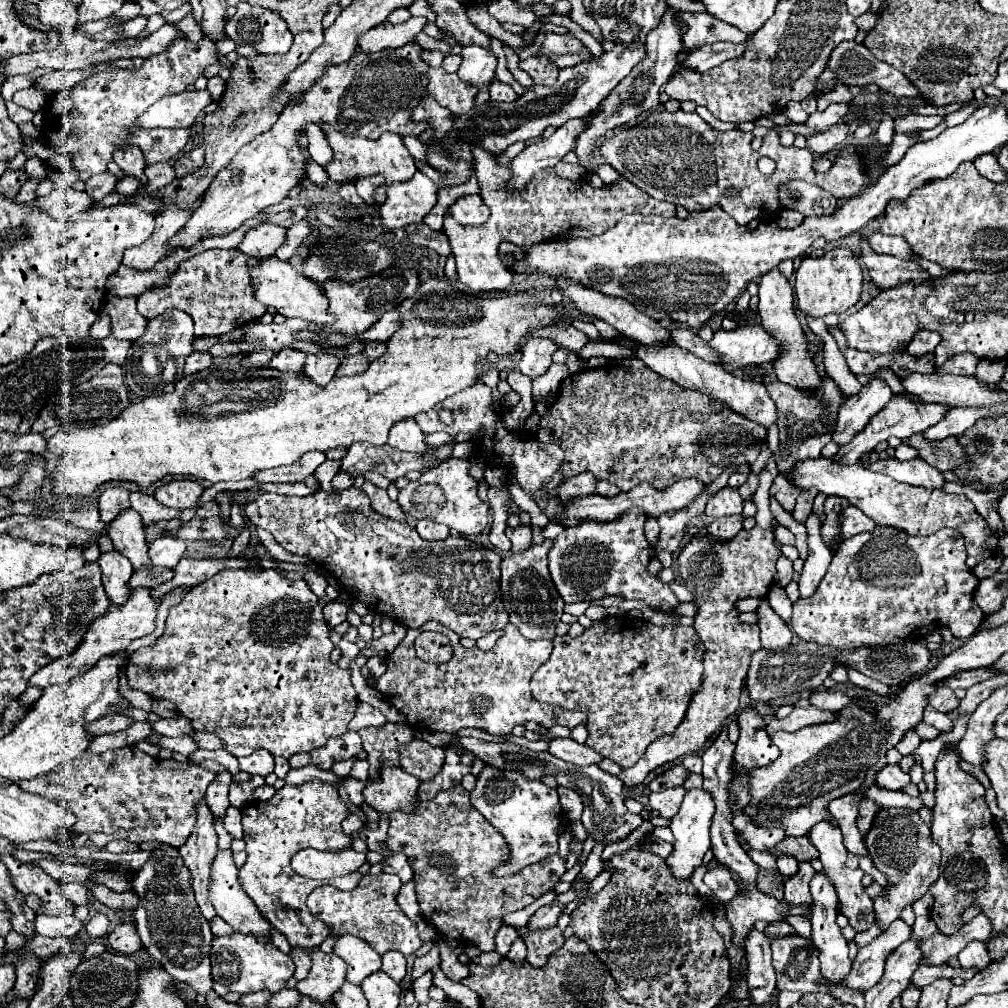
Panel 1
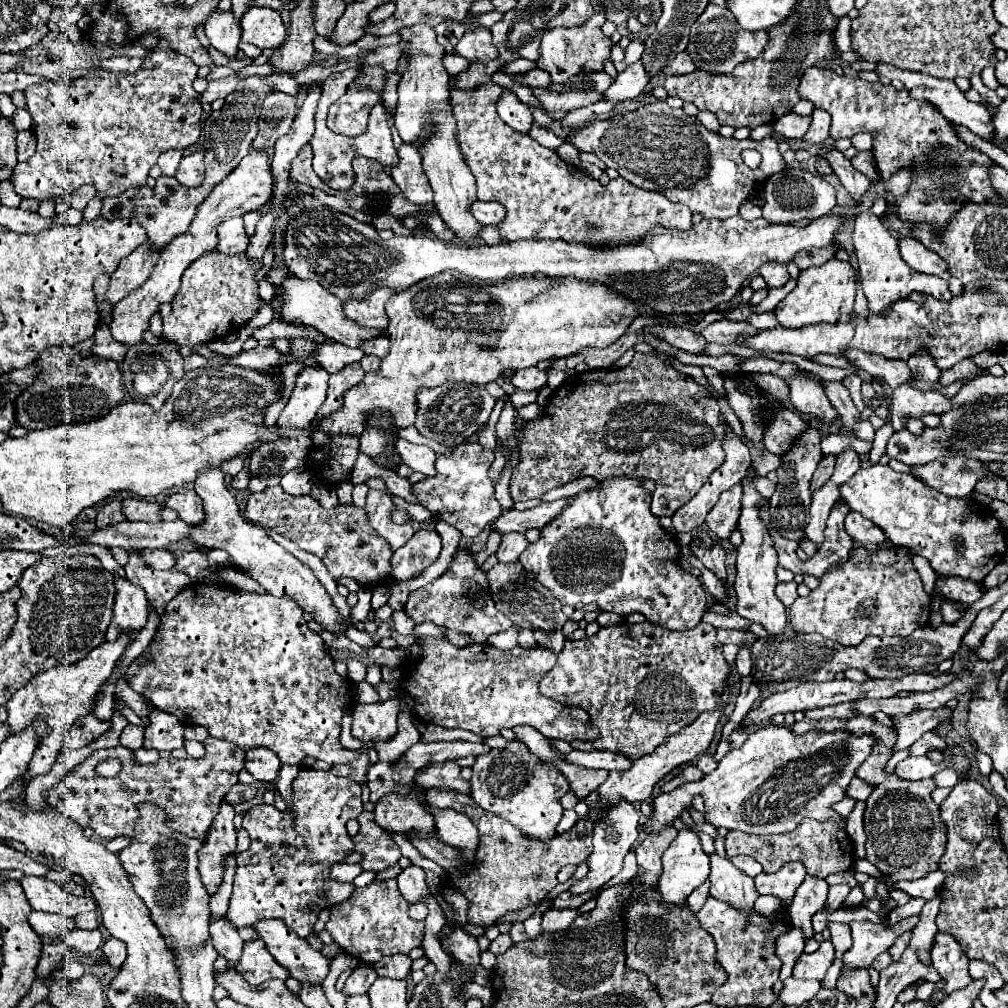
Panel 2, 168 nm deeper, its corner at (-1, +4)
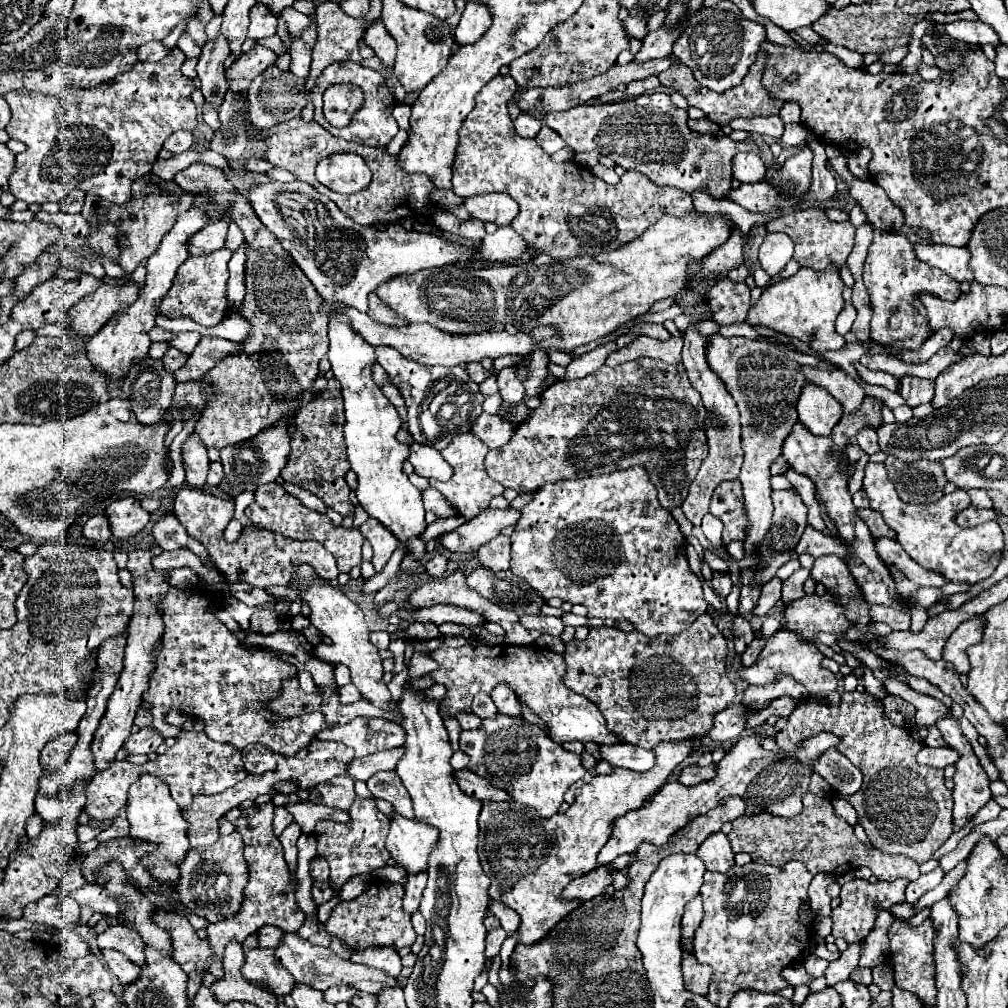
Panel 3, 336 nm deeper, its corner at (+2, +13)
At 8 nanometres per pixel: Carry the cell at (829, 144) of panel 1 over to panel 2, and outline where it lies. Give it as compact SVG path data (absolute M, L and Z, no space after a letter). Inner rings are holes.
M837 150L829 152L829 154L827 154L827 160L831 162L833 172L835 172L837 178L841 180L843 188L851 194L851 198L853 198L857 204L861 204L861 196L865 194L865 188L869 188L869 184L871 184L869 178L865 178L859 170L855 170L855 168L851 166L851 162L849 162L847 158L843 158L843 154L837 152Z

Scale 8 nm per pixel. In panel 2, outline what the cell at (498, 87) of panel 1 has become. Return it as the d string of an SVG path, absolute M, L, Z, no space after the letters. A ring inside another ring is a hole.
M503 92L503 96L497 102L497 114L499 118L511 126L515 132L527 134L533 124L533 114L531 110L519 102L519 98L513 92Z

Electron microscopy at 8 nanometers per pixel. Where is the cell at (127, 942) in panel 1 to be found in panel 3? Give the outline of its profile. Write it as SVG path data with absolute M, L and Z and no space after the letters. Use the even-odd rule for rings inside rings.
M102 949L102 957L104 957L104 963L112 969L112 973L118 977L120 985L124 983L132 983L134 979L138 979L138 967L120 951L116 949Z

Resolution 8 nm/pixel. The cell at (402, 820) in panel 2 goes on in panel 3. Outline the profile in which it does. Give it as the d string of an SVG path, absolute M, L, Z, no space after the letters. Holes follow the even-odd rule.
M396 811L390 817L390 831L386 839L386 849L392 853L394 861L410 873L426 871L430 847L438 841L438 829L418 821L408 819Z

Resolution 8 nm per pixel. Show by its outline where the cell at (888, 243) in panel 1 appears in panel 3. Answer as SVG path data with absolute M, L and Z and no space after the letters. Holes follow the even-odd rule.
M914 243L914 253L920 261L928 263L930 267L942 269L956 281L974 281L968 271L968 253L964 247L950 247L938 243Z

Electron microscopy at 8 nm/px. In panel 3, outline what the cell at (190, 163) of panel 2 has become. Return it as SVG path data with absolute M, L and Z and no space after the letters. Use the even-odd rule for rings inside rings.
M192 163L190 167L178 171L174 181L190 193L224 195L220 197L218 205L228 205L230 217L244 231L244 239L250 247L246 267L246 297L240 313L252 323L252 331L242 343L242 351L238 355L250 357L260 353L260 359L246 361L242 369L230 369L224 359L208 371L210 375L206 375L206 381L212 381L218 393L216 397L208 399L200 423L196 423L192 431L192 435L198 437L208 449L220 451L228 445L252 439L258 435L258 431L262 431L262 427L270 427L270 423L276 423L286 411L298 411L314 397L310 383L318 377L318 361L328 351L328 319L318 315L320 295L316 293L314 285L300 271L294 259L282 251L278 239L254 215L250 203L236 193L230 181L226 181L222 169Z

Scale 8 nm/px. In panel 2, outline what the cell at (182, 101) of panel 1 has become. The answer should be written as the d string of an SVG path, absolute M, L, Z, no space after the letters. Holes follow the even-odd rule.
M227 76L227 78L221 78L221 80L209 82L209 88L203 94L199 94L199 102L203 104L203 102L213 102L217 98L227 98L235 90L239 80L241 80L239 76Z

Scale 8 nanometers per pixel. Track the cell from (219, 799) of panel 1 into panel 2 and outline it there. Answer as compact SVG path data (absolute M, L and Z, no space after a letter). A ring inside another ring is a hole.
M227 802L221 804L217 818L211 824L211 832L203 848L199 848L199 874L201 882L205 884L207 892L213 896L223 882L225 874L225 858L235 854L237 846L237 832L233 826L235 810Z

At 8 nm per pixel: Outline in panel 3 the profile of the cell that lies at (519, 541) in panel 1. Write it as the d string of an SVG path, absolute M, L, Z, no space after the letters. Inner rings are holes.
M498 535L484 543L478 549L478 559L484 567L490 567L492 571L502 571L508 569L510 565L510 537Z

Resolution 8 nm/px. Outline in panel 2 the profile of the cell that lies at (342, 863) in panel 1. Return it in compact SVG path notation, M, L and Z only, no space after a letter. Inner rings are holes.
M333 864L331 866L333 880L341 880L341 882L353 882L355 876L359 876L361 872L363 872L361 864Z

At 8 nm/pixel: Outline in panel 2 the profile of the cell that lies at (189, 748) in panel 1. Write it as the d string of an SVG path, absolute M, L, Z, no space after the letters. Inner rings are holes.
M153 710L149 716L149 726L145 728L145 750L175 750L183 748L183 724L161 710Z

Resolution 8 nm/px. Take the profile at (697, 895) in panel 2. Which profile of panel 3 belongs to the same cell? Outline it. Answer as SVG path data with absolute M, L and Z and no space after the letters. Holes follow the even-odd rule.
M698 895L690 903L686 903L686 909L682 915L682 943L686 949L688 945L692 945L692 937L694 937L694 931L698 929L700 919L702 919L702 899Z

